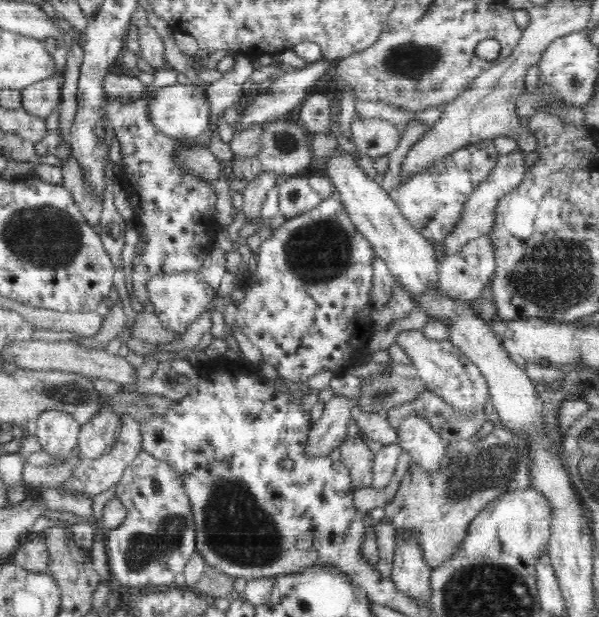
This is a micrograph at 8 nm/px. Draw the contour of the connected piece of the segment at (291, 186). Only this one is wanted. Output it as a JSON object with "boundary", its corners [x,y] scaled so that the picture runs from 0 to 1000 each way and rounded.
{"boundary":[[[482,285],[464,306],[466,345],[477,353],[499,350],[528,335],[538,324],[514,297],[513,287]]]}

